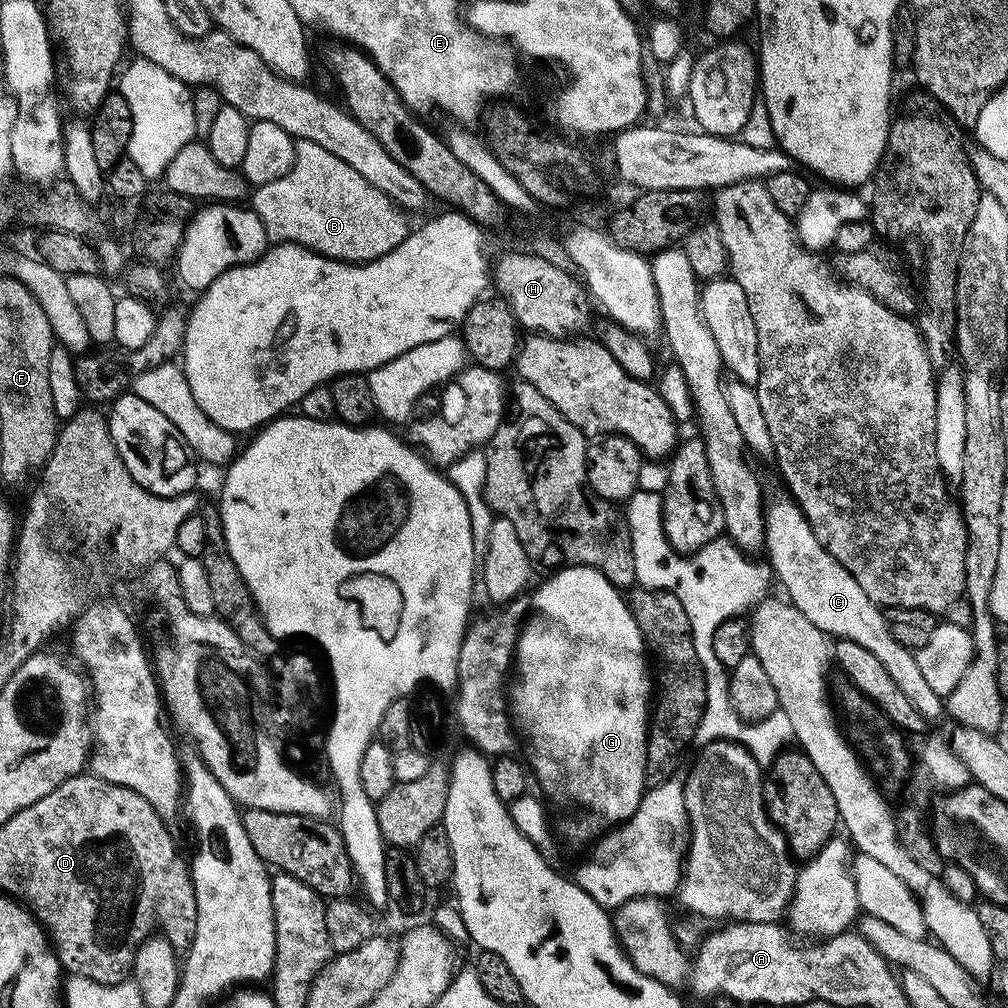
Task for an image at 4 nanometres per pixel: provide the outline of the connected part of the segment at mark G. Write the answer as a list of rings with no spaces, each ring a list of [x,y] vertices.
[[[576,564],[573,569],[562,569],[556,570],[551,573],[552,576],[549,580],[544,580],[540,584],[540,589],[532,596],[532,604],[536,607],[537,616],[527,621],[523,625],[522,631],[520,633],[520,639],[516,642],[516,655],[514,657],[514,676],[516,672],[516,685],[511,685],[510,688],[510,719],[514,725],[515,731],[524,739],[524,744],[528,747],[528,760],[532,763],[532,770],[530,766],[531,775],[534,777],[536,775],[536,780],[540,783],[540,788],[557,804],[560,808],[565,808],[568,811],[568,821],[565,822],[564,828],[573,836],[576,840],[588,840],[591,841],[593,838],[599,837],[602,830],[607,829],[609,826],[619,826],[633,816],[638,810],[640,805],[640,799],[644,797],[646,791],[646,785],[644,782],[644,768],[648,765],[648,726],[650,723],[650,676],[644,673],[644,660],[646,664],[646,649],[644,647],[644,635],[638,630],[638,622],[634,622],[632,617],[632,612],[628,609],[627,599],[622,595],[621,589],[617,588],[615,584],[608,581],[607,578],[603,576],[596,568],[591,568],[590,566],[582,566],[581,564]]]

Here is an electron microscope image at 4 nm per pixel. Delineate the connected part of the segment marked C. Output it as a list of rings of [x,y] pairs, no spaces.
[[[791,499],[776,500],[766,508],[763,547],[768,548],[766,560],[771,565],[775,579],[788,593],[787,599],[818,630],[827,632],[829,637],[843,638],[850,642],[858,642],[858,646],[866,646],[870,654],[874,654],[882,666],[898,684],[898,689],[906,694],[913,704],[914,710],[920,712],[925,721],[931,722],[945,715],[946,708],[942,697],[930,690],[930,682],[918,670],[916,653],[911,648],[902,646],[894,634],[890,634],[887,615],[879,604],[870,602],[858,582],[854,582],[854,574],[846,570],[827,552],[814,538],[812,527],[801,512],[799,504]]]

